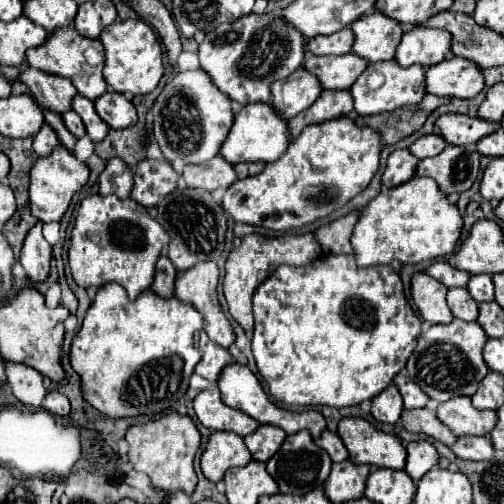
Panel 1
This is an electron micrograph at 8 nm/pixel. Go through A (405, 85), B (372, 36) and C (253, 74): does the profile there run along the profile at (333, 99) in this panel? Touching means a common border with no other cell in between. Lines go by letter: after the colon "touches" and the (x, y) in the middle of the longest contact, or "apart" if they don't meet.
A: touches (351, 102)
B: apart
C: apart

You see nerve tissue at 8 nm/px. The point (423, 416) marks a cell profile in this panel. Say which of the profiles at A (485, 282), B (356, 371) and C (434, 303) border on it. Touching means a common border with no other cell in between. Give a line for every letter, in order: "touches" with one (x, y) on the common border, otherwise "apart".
A: apart
B: apart
C: apart

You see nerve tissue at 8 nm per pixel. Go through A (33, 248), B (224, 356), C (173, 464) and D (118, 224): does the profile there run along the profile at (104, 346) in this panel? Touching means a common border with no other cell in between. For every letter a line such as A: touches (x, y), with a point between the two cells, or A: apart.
A: apart
B: touches (196, 363)
C: touches (163, 413)
D: touches (124, 289)

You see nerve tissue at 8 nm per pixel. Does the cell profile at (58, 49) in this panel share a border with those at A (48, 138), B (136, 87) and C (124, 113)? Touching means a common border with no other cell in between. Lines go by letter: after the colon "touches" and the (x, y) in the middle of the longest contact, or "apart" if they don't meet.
A: apart
B: touches (104, 77)
C: touches (101, 94)

